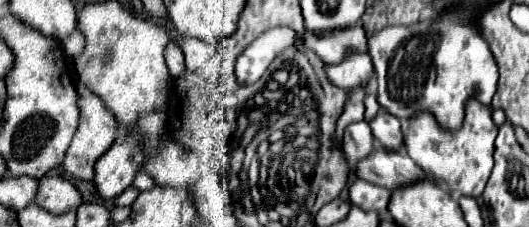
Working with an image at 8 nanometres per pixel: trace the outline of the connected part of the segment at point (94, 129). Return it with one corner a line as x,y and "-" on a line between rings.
77,87
77,105
81,111
79,117
79,127
77,133
71,141
71,147
67,149
67,155
63,159
63,169
83,181
93,181
93,165
95,161
105,153
105,149
109,149
109,145
115,141
115,117
113,113
101,103
101,99
97,99
97,95
93,95
87,87

